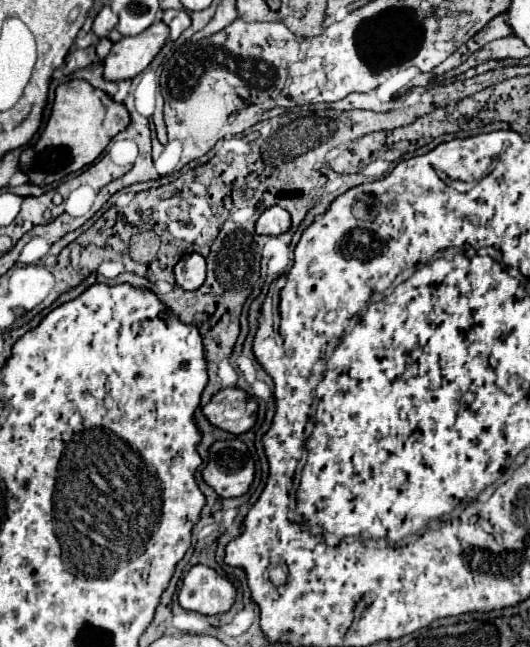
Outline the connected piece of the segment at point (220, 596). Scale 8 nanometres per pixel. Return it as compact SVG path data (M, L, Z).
M195 564L183 578L179 590L179 606L199 614L227 612L235 602L235 588L213 568Z

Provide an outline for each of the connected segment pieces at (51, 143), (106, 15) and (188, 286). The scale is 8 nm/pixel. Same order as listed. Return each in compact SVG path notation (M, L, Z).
M69 80L55 90L49 122L39 140L23 150L19 158L21 172L27 172L29 182L49 186L65 180L71 172L93 164L107 148L109 140L129 126L129 112L125 104L113 100L103 90L93 88L87 80Z
M103 6L103 10L93 20L93 32L99 38L105 38L115 28L115 24L117 24L117 16L113 14L113 10L109 6Z
M189 254L175 264L175 282L183 290L197 290L205 282L205 258Z

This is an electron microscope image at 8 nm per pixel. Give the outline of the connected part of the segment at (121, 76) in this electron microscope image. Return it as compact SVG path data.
M163 20L153 22L145 32L137 36L125 36L113 44L105 58L105 78L119 82L131 80L143 72L151 60L159 54L169 38L169 26Z

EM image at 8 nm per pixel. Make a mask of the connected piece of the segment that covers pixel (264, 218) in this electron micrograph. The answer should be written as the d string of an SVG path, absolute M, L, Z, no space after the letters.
M271 206L271 208L267 208L267 210L259 216L259 220L257 220L257 224L255 224L257 234L267 234L267 236L283 234L283 232L289 230L289 226L291 226L291 216L289 216L289 212L287 212L285 208L281 208L281 206Z

